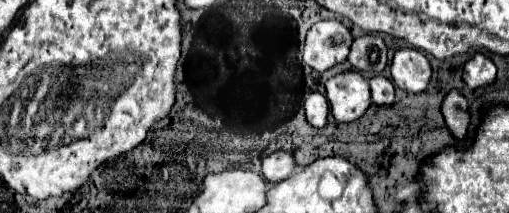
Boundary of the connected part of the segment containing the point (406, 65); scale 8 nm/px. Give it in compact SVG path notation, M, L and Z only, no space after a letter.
M401 48L391 60L391 78L405 92L423 92L431 78L427 56L417 48Z

